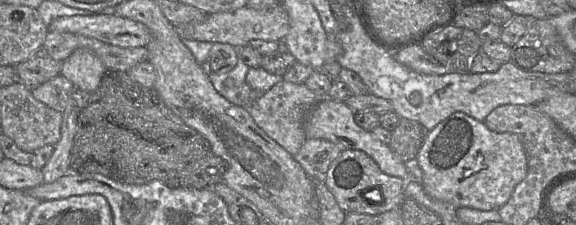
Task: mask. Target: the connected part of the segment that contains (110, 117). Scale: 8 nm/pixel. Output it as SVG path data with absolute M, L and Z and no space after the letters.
M106 70L87 106L78 110L68 170L74 175L101 174L125 184L141 185L158 180L173 188L202 189L223 181L226 162L212 152L203 135L186 125L164 104L154 88L133 81L126 71Z

